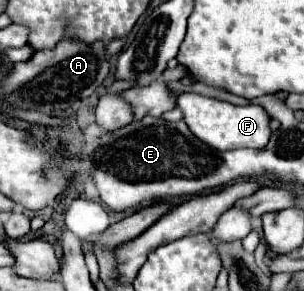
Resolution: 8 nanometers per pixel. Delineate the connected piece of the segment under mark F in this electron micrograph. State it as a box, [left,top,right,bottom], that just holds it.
[177,94,271,150]

